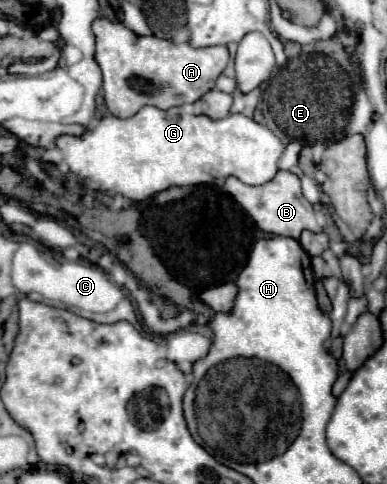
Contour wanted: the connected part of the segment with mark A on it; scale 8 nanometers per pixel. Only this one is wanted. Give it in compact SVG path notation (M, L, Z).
M96 19L92 31L96 35L96 61L104 73L102 93L108 111L116 117L132 117L146 105L170 109L194 103L214 87L228 63L228 49L222 45L194 49L188 43L176 45L154 35L138 37L122 23L108 19Z

